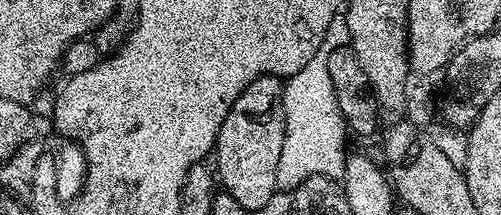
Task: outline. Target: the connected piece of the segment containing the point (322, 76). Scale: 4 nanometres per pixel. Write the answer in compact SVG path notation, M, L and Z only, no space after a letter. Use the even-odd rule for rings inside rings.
M346 16L335 17L333 23L329 23L329 31L325 31L325 39L317 55L313 55L313 59L309 59L309 63L305 63L297 75L286 78L283 86L285 143L281 147L281 160L277 162L280 190L296 189L310 177L342 178L349 156L349 130L337 107L337 95L333 91L333 79L329 79L327 60L332 51L337 51L337 47L348 44L350 40Z

